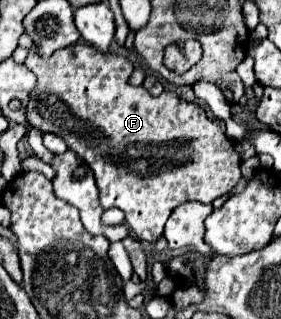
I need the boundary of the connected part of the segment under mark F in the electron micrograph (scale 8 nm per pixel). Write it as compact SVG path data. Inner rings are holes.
M35 43L31 45L29 49L29 55L25 59L25 65L29 71L35 73L37 77L37 85L35 89L29 93L29 103L25 107L25 117L29 121L31 127L39 129L41 133L55 133L55 135L61 135L69 149L73 149L77 155L81 155L81 159L85 159L89 163L89 167L93 169L95 173L95 179L97 179L97 187L99 187L99 199L101 199L101 205L105 209L109 209L111 205L113 207L119 207L123 213L125 213L125 223L129 225L129 231L139 239L139 241L145 241L145 243L155 243L161 235L163 235L163 227L165 227L165 221L169 219L169 215L175 211L175 207L179 207L181 203L185 201L199 201L199 203L213 203L217 197L229 193L233 189L233 185L241 179L241 157L239 153L233 149L235 147L235 141L231 141L223 129L213 123L205 109L199 105L199 103L189 103L189 101L183 101L177 93L173 91L163 91L159 97L151 97L143 87L131 87L127 83L127 57L119 55L119 53L111 53L111 51L99 51L95 49L93 45L89 43L75 43L75 45L69 45L65 49L59 49L55 51L49 61L47 57L43 57L39 53L39 49L35 47Z

